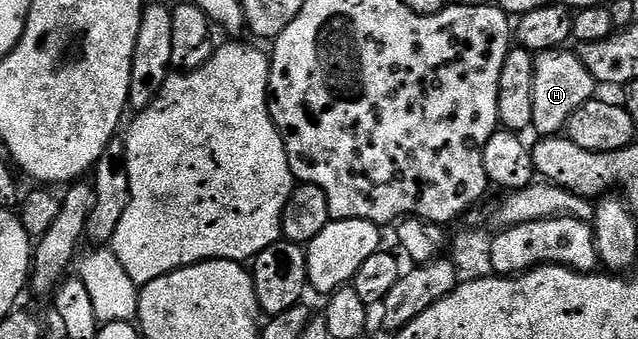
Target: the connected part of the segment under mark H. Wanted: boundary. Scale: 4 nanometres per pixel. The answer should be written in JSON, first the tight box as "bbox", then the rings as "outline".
{"bbox":[531,50,596,137],"outline":[[[574,50],[541,51],[535,55],[535,76],[533,77],[533,121],[531,127],[539,137],[555,137],[566,128],[569,117],[588,101],[596,98],[595,78],[581,65]]]}

